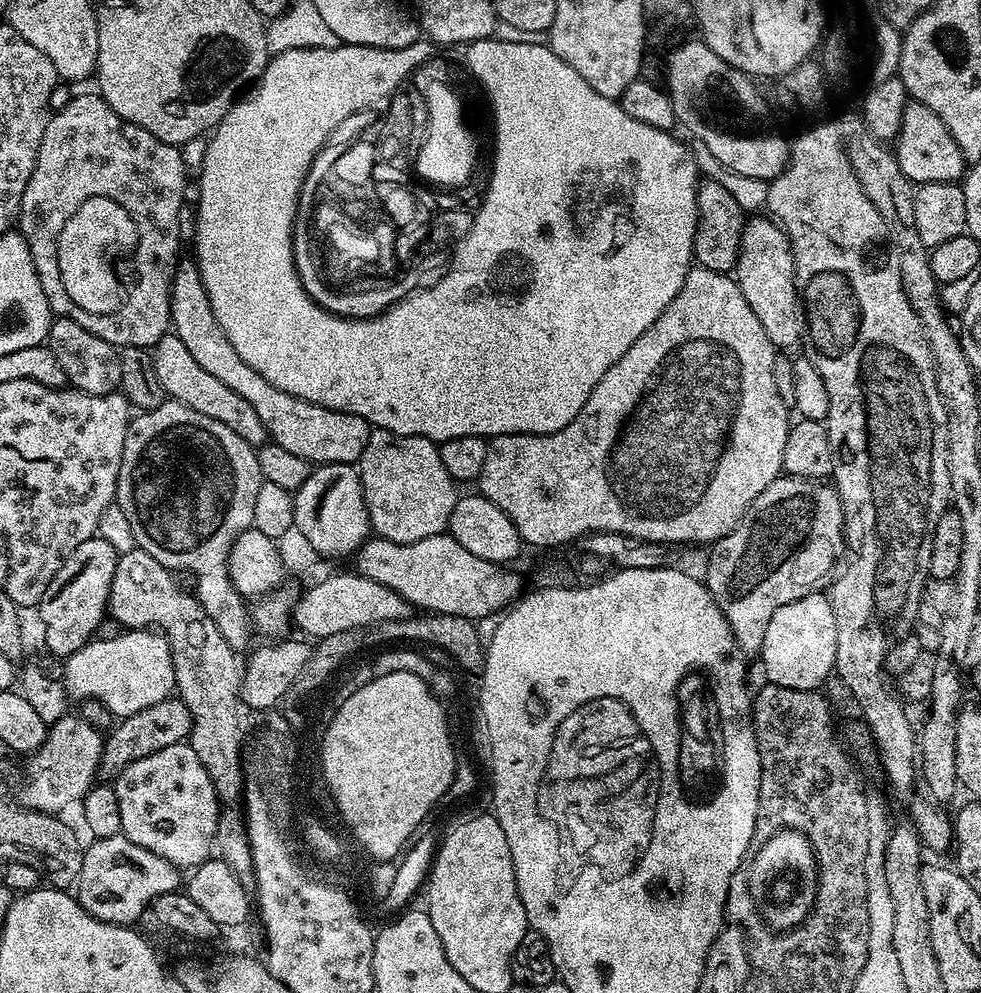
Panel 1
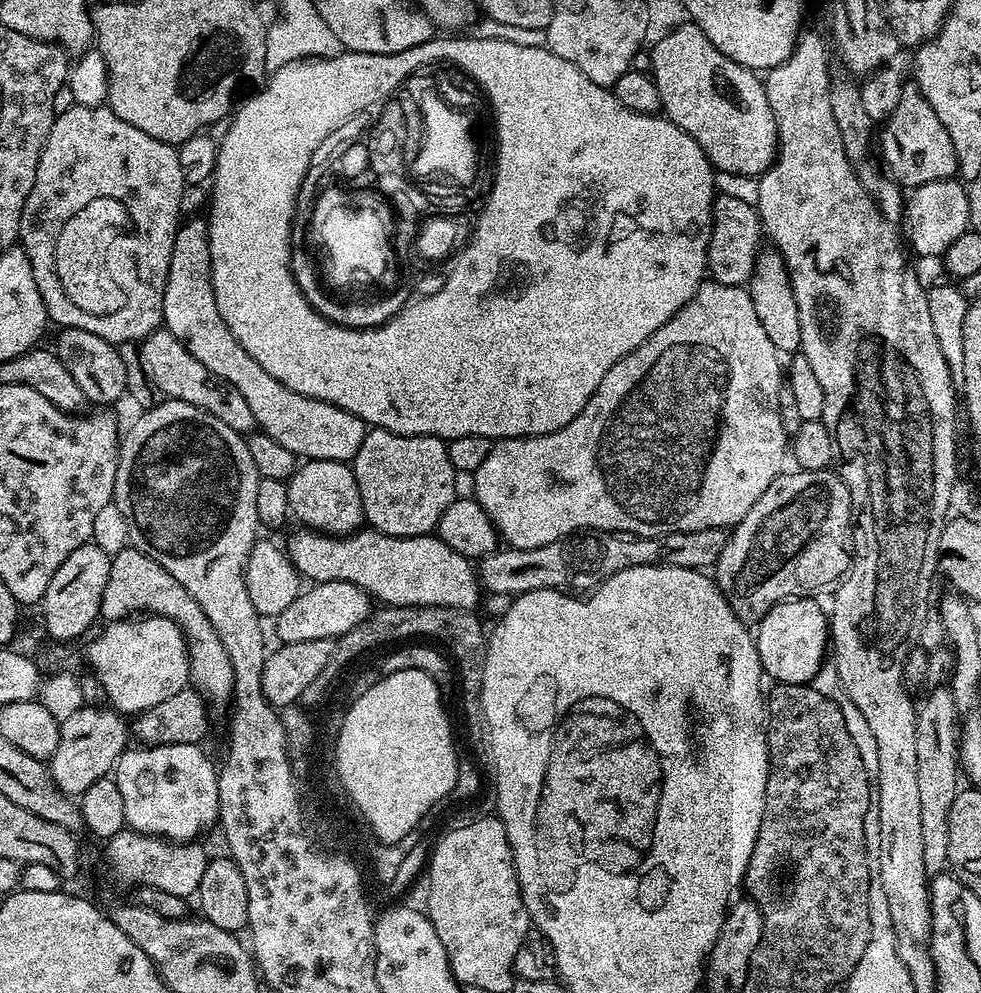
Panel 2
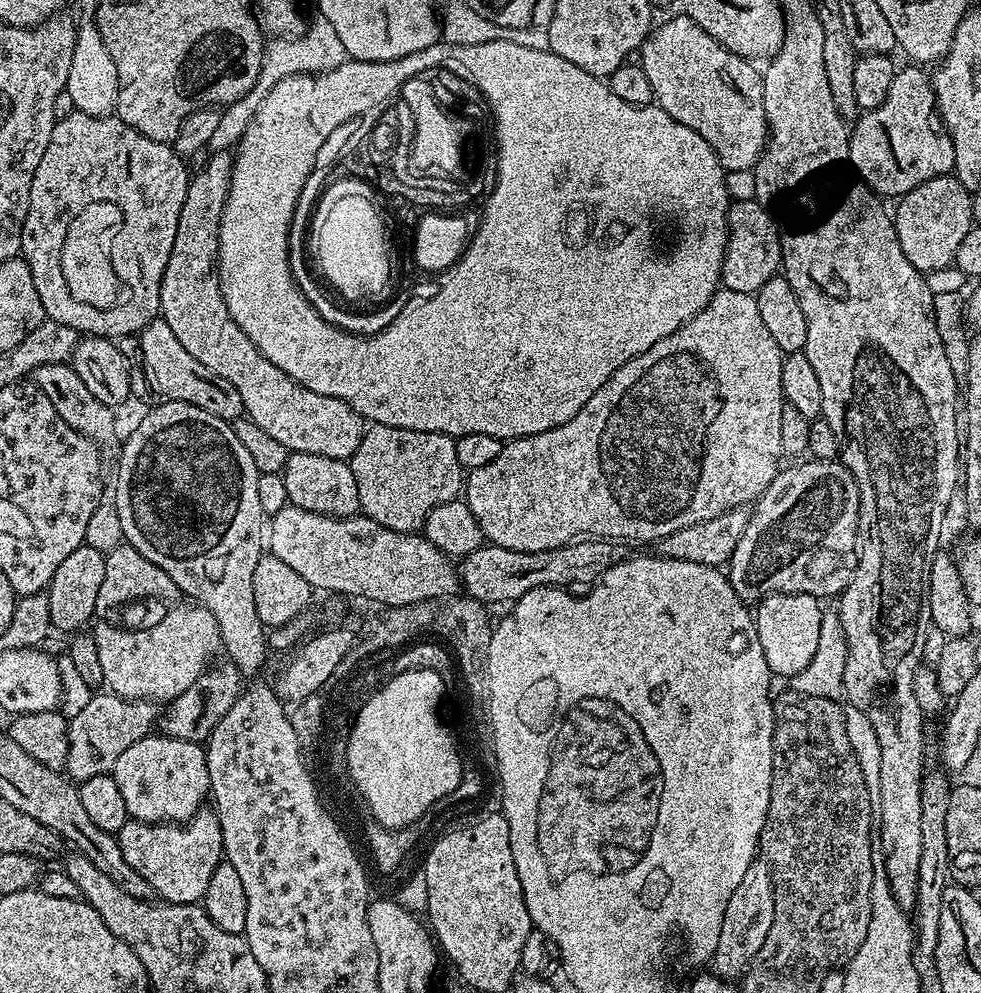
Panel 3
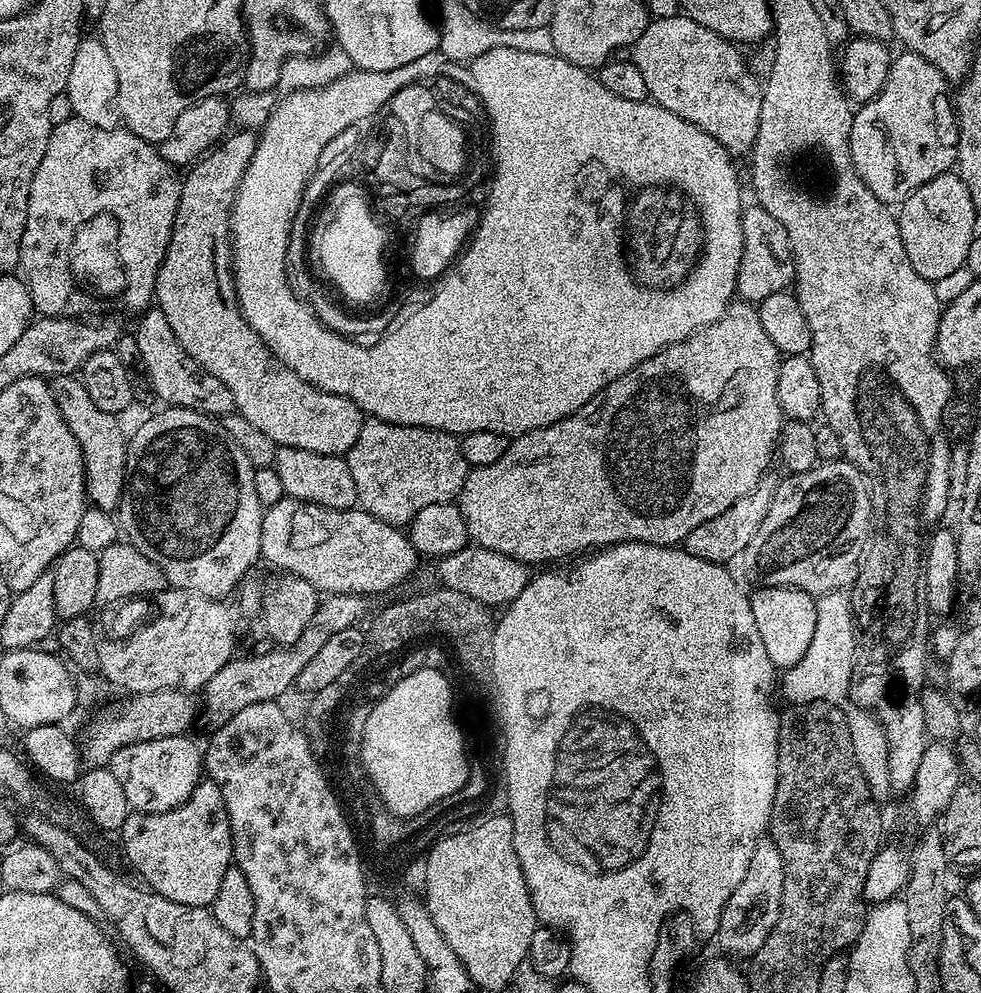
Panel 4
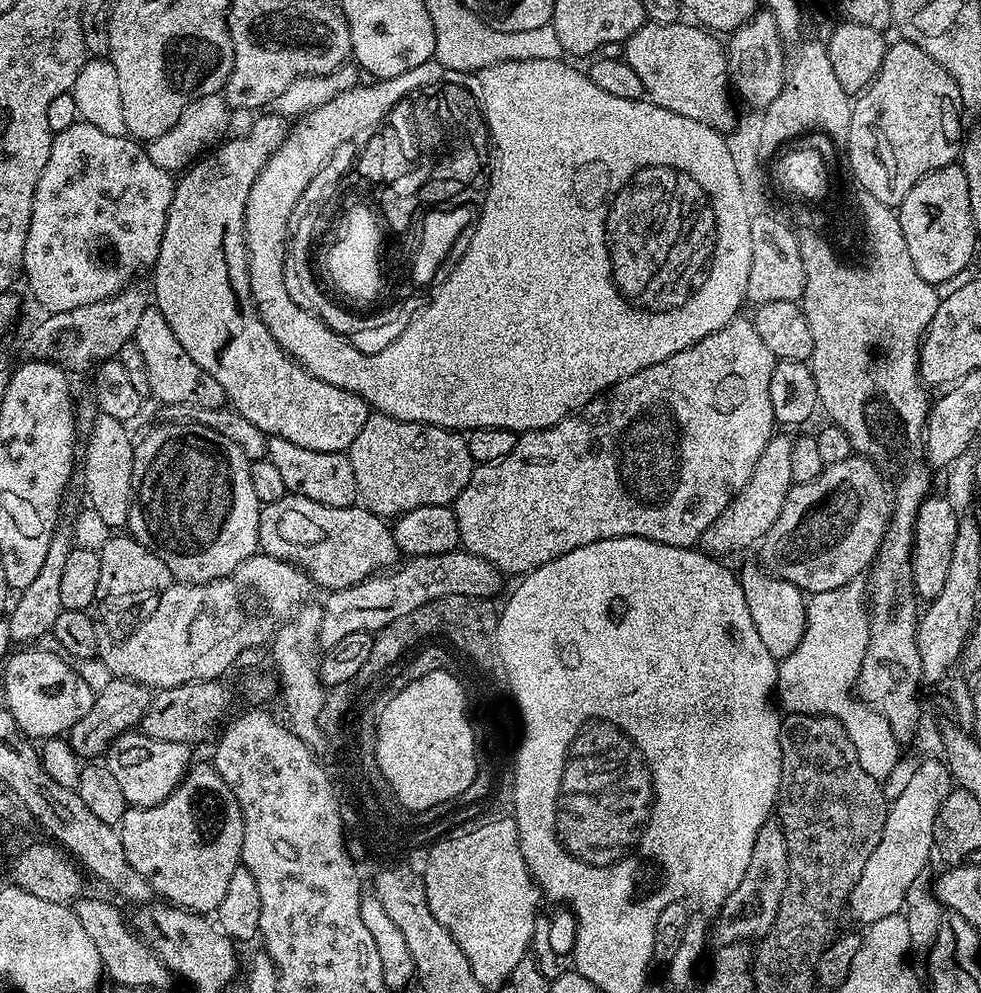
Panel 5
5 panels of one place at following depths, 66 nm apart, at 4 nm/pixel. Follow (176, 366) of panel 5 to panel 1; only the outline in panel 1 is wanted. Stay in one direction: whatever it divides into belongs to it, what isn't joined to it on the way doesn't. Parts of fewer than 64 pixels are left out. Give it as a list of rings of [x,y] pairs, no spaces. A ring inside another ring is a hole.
[[[169,334],[161,338],[156,343],[155,348],[151,349],[152,365],[154,374],[158,374],[158,382],[162,382],[162,390],[165,397],[169,400],[177,400],[182,406],[190,406],[190,410],[198,410],[198,414],[206,414],[206,418],[214,418],[214,422],[222,422],[229,430],[234,430],[242,442],[253,446],[269,443],[268,431],[266,426],[262,426],[261,420],[258,419],[258,413],[250,407],[250,402],[246,398],[234,394],[230,386],[225,386],[214,378],[198,362],[194,362],[190,350],[182,346],[182,342],[175,334]]]

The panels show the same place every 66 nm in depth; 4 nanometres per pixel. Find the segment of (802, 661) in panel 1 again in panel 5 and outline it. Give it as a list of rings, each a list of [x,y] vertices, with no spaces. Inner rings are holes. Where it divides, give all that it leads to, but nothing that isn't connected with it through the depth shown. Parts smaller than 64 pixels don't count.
[[[756,562],[739,569],[738,575],[742,594],[746,594],[746,606],[750,606],[750,618],[754,618],[754,630],[758,630],[758,638],[762,638],[766,650],[770,650],[770,654],[777,658],[794,653],[806,630],[805,593],[798,586],[778,579],[771,572],[765,572]]]

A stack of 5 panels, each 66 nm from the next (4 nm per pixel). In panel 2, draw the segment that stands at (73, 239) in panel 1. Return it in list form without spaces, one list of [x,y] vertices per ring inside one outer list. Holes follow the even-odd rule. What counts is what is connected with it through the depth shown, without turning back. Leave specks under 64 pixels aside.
[[[88,200],[80,204],[58,228],[58,252],[56,252],[56,264],[60,272],[60,290],[62,296],[66,296],[72,304],[90,310],[90,316],[98,320],[114,320],[116,308],[122,302],[120,290],[114,286],[114,282],[108,280],[104,272],[100,272],[100,244],[102,238],[98,238],[100,232],[118,232],[118,228],[124,224],[124,210],[112,202],[112,200]]]

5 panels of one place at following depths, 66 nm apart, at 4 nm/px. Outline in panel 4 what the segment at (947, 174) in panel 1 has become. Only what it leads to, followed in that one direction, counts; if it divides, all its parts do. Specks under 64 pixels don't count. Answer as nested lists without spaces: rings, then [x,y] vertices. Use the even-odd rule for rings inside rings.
[[[907,50],[901,51],[901,53],[901,56],[897,55],[893,59],[890,74],[886,74],[886,86],[882,86],[882,90],[873,100],[868,100],[855,109],[852,118],[852,129],[850,130],[850,154],[862,182],[866,182],[866,186],[870,186],[870,194],[874,194],[874,198],[878,198],[883,204],[889,206],[899,205],[911,192],[918,190],[918,186],[930,182],[930,178],[938,178],[938,174],[949,171],[956,162],[956,143],[958,142],[958,125],[956,124],[954,100],[950,92],[948,96],[950,82],[933,64],[926,62],[926,58]]]

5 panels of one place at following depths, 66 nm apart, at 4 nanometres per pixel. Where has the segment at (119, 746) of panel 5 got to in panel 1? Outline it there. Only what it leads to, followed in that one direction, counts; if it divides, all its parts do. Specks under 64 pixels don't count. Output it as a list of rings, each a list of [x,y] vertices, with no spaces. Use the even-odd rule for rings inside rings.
[[[191,743],[166,746],[166,750],[158,750],[158,754],[146,754],[146,758],[138,758],[138,762],[116,777],[114,787],[118,794],[118,810],[122,810],[120,831],[123,836],[130,838],[130,842],[134,842],[134,846],[142,846],[142,850],[158,854],[158,858],[164,858],[181,870],[197,868],[209,859],[222,805],[216,799],[210,774],[206,774],[202,762],[198,762],[198,754],[194,754]]]

